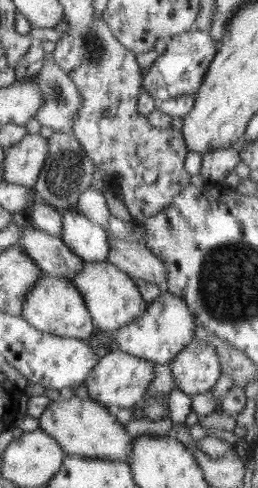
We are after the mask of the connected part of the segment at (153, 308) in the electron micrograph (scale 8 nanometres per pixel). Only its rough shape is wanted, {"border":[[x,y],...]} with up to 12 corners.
{"border":[[166,289],[133,322],[108,332],[123,351],[170,364],[196,317]]}

